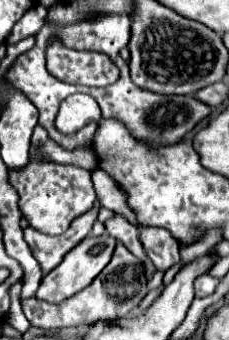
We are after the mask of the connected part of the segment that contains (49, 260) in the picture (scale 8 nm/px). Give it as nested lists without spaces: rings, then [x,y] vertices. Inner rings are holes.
[[[95,204],[83,216],[75,218],[71,222],[69,230],[63,232],[61,236],[45,236],[37,230],[25,230],[25,242],[29,244],[33,258],[39,262],[39,266],[45,274],[49,274],[55,266],[59,266],[63,256],[91,232],[91,226],[97,218],[97,208],[99,208],[99,204]]]

